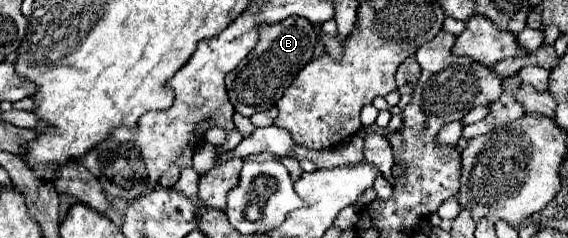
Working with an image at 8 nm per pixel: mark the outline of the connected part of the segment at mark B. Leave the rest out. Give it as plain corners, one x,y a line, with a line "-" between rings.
287,17
285,21
261,27
255,49
249,51
249,55
225,79
229,101
233,103
235,111
251,117
253,113
271,109
275,101
283,97
297,73
313,59
315,41
313,25
305,17

